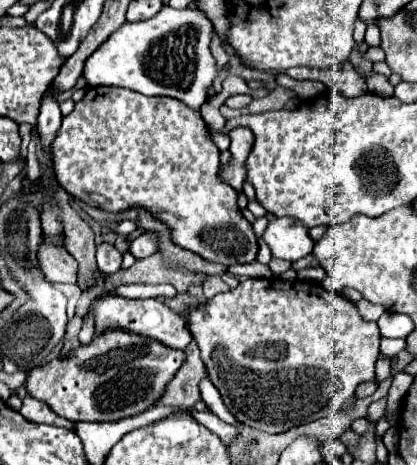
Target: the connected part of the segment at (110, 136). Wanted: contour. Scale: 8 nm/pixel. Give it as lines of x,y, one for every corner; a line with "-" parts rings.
88,88
86,96
76,102
74,112
62,118
60,134
52,143
52,155
56,180
66,194
106,212
144,208
170,228
176,246
204,260
232,266
256,258
258,242
250,222
238,208
238,192
220,178
220,150
212,142
200,112
184,106
184,102
164,96
148,98
124,88

